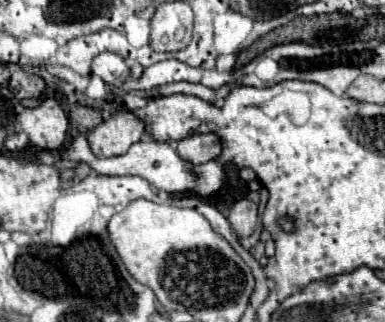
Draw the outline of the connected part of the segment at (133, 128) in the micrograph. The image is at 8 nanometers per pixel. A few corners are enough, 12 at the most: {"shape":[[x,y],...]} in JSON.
{"shape":[[120,110],[94,128],[88,142],[96,156],[126,154],[149,138],[146,124]]}

